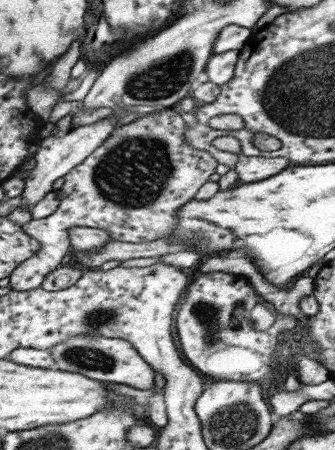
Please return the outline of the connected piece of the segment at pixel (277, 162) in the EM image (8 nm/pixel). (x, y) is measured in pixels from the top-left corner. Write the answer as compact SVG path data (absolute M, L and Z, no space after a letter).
M241 156L235 163L233 170L237 173L239 182L251 184L252 182L265 180L265 178L281 172L288 166L287 159L283 157Z

